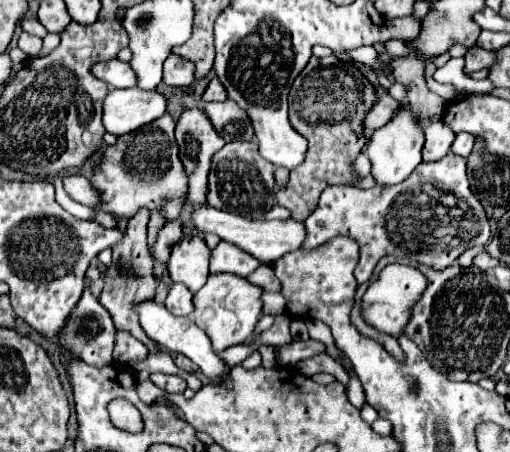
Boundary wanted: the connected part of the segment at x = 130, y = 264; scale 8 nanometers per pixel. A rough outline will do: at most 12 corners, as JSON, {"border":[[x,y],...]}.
{"border":[[141,208],[113,246],[99,302],[117,330],[149,340],[137,306],[155,298],[159,278]]}

